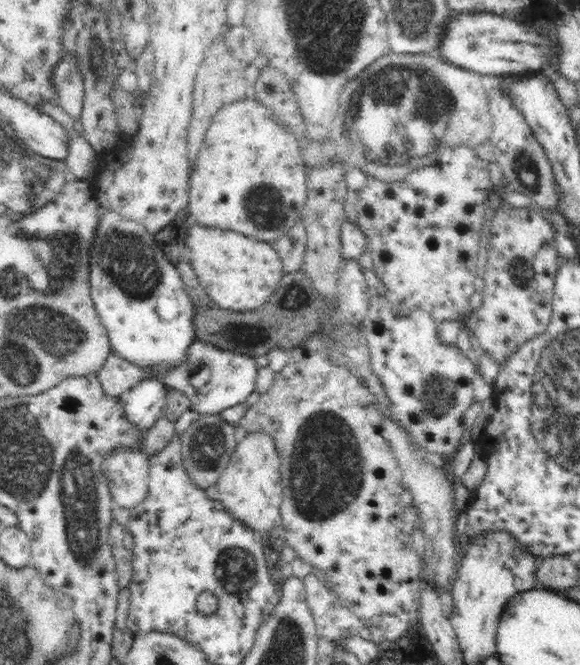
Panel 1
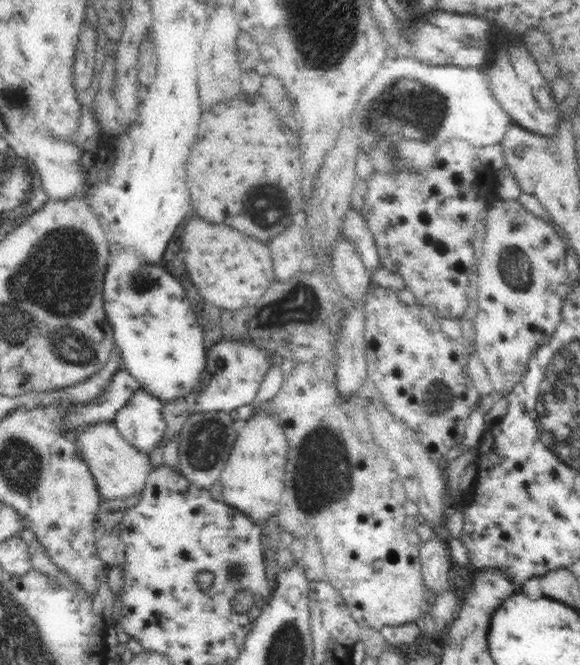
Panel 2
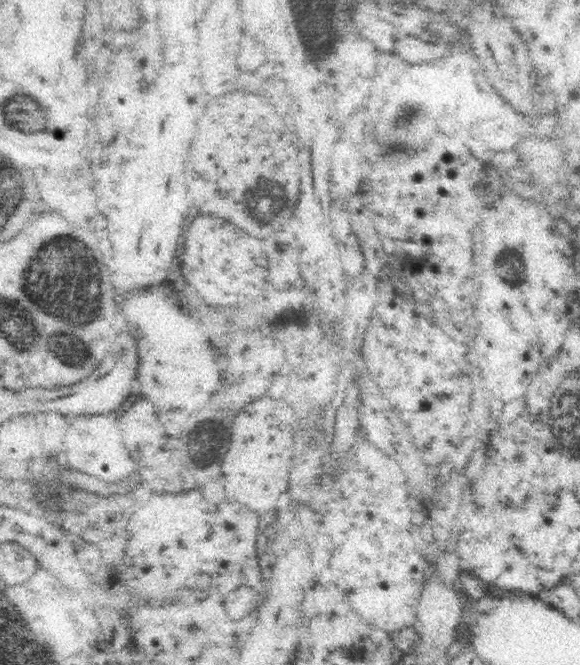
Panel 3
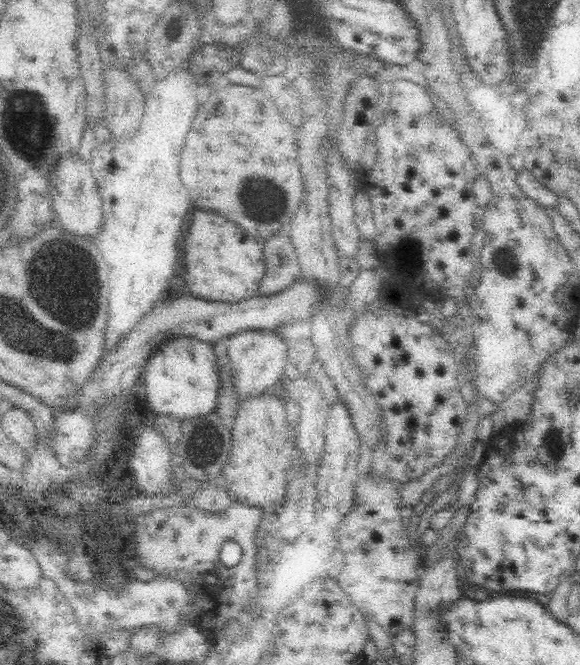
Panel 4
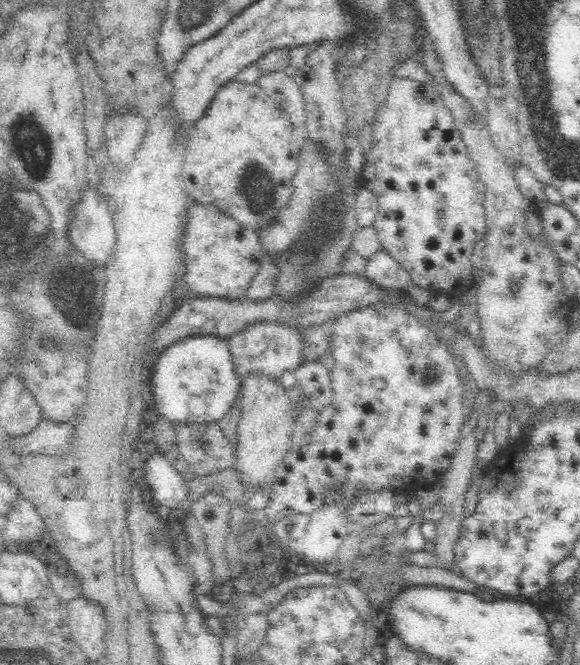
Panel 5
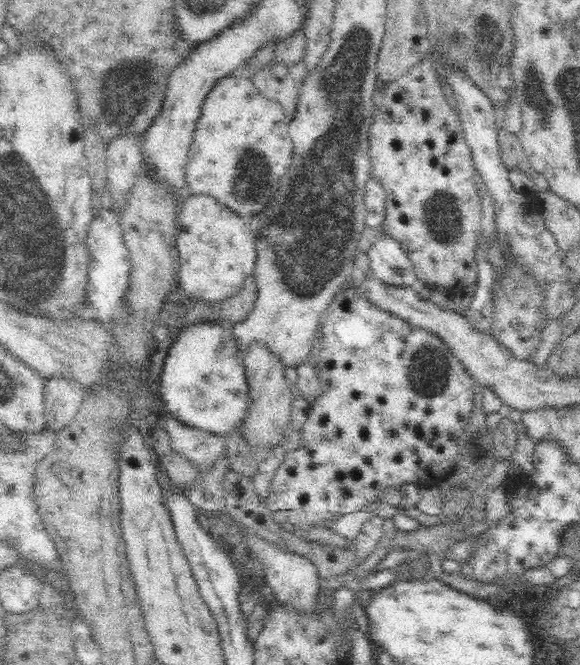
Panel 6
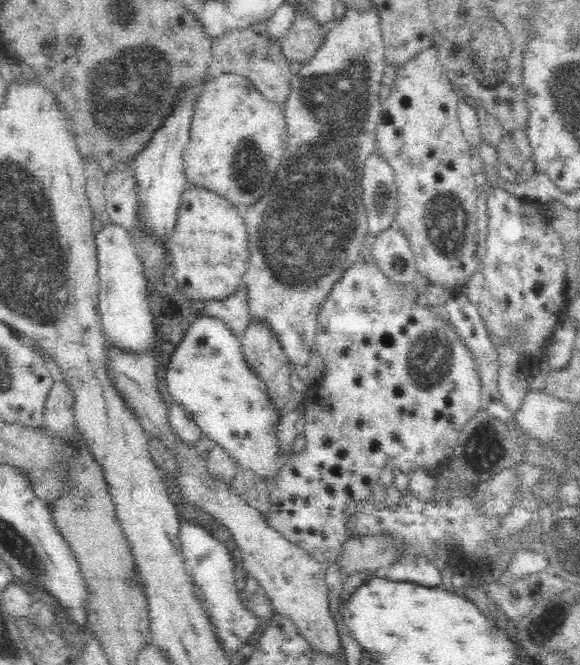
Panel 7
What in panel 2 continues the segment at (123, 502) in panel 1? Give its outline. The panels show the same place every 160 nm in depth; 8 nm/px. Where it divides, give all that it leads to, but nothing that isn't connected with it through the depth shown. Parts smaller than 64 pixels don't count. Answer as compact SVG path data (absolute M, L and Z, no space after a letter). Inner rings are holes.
M114 421L86 425L75 434L75 440L81 457L107 500L124 500L144 490L154 458L124 440Z

